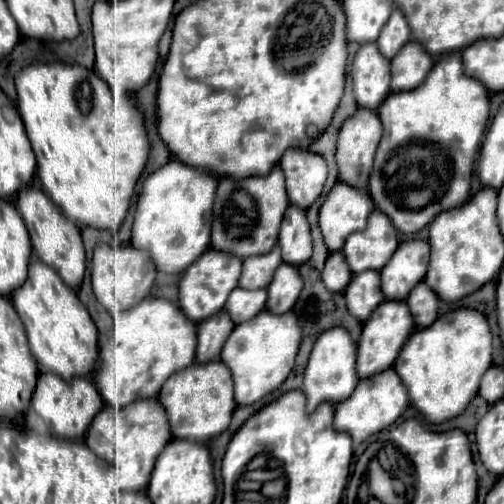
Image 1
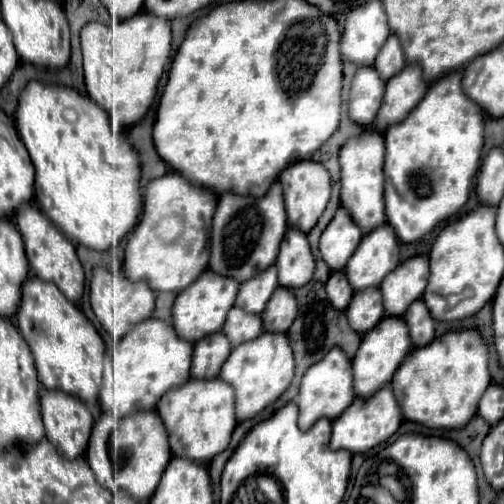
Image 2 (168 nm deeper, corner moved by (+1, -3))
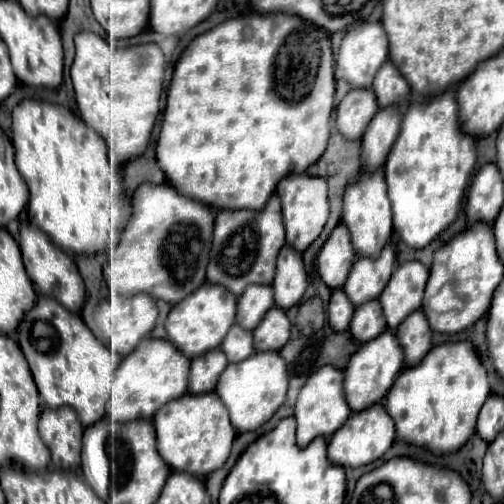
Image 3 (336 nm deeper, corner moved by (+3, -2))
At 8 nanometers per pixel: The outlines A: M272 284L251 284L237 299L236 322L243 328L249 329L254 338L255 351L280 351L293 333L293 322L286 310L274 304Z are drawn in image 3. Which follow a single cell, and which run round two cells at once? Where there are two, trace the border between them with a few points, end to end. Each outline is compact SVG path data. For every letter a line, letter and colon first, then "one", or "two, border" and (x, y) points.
A: two, border (273, 303), (252, 329), (252, 332)

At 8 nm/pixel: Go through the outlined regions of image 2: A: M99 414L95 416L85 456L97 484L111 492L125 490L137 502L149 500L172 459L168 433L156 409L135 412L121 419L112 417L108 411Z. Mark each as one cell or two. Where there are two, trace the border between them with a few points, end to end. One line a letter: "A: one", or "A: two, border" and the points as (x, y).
A: one

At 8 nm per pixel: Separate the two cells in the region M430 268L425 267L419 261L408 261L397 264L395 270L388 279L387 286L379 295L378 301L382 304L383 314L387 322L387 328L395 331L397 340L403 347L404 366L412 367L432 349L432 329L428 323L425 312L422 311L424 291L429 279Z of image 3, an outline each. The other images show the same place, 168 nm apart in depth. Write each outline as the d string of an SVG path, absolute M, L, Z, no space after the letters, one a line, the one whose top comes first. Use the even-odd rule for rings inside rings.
M419 261L397 264L379 295L387 328L395 331L412 311L422 308L430 268Z
M422 308L412 311L395 330L403 347L404 366L412 367L432 349L432 329Z

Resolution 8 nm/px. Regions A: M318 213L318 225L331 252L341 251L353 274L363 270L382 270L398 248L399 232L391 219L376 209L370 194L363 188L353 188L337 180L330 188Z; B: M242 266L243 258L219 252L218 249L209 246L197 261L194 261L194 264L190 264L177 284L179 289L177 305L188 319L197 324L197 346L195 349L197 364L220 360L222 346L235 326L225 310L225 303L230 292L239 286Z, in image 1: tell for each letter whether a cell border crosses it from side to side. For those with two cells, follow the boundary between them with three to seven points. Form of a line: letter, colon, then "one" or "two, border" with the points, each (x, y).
A: two, border (374, 207), (366, 217), (365, 226), (352, 232), (345, 239), (341, 250)
B: two, border (224, 309), (215, 312), (197, 324)

